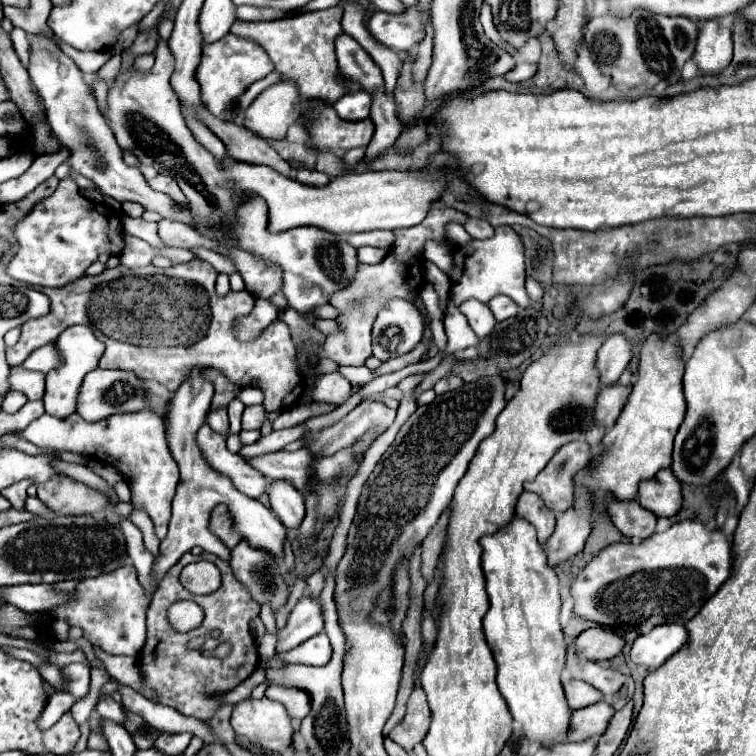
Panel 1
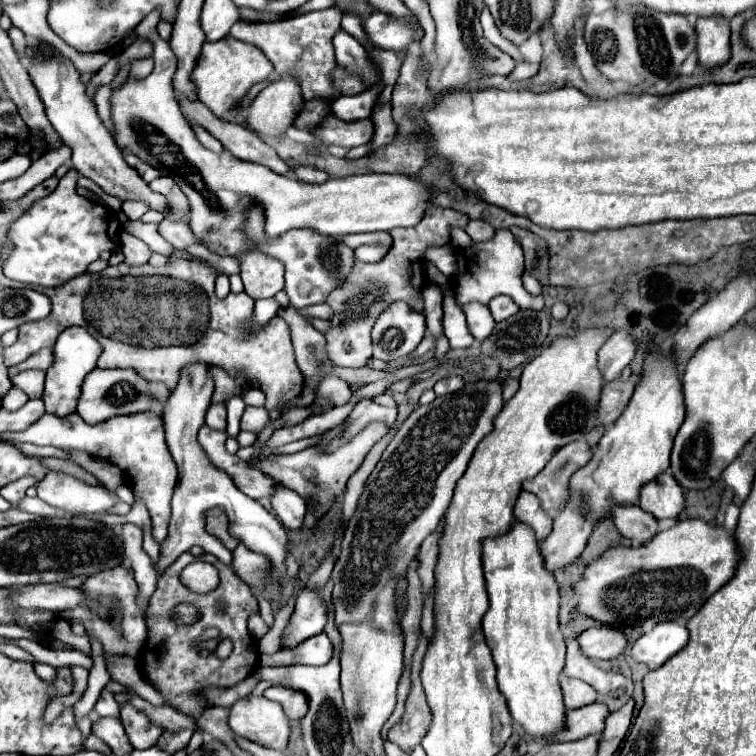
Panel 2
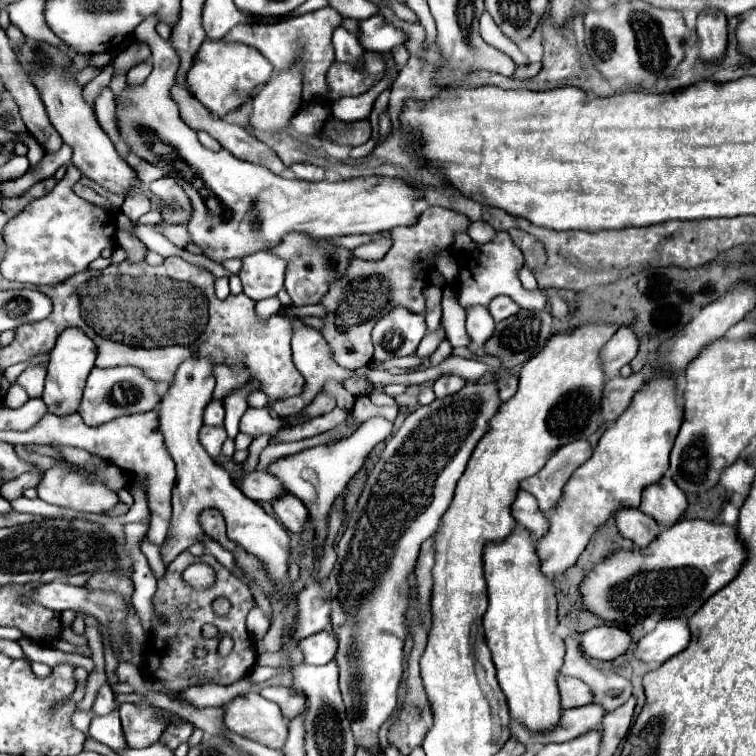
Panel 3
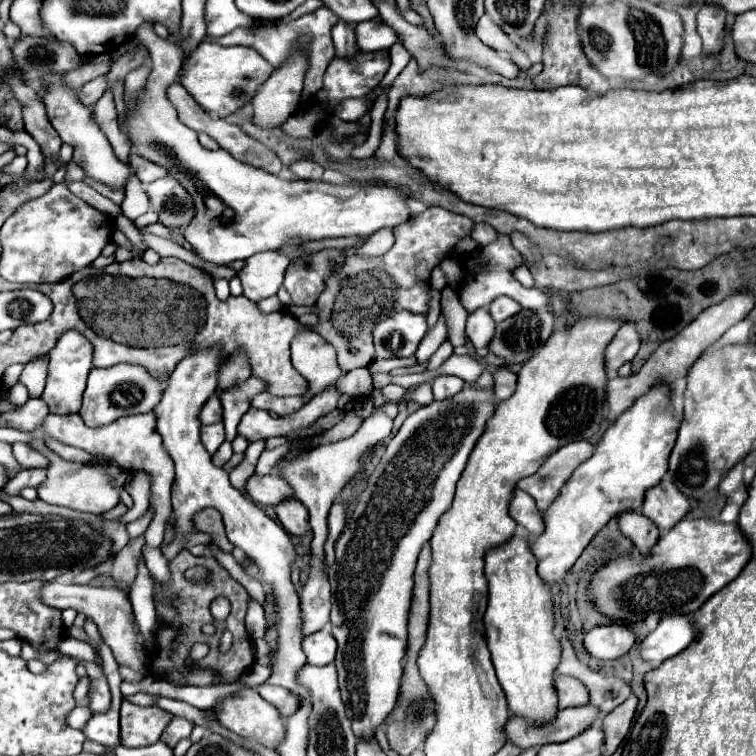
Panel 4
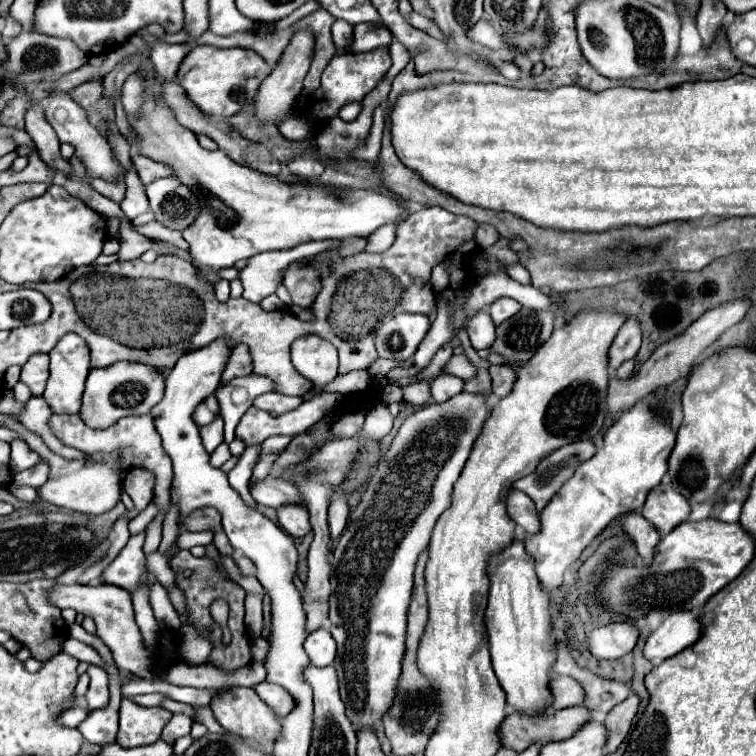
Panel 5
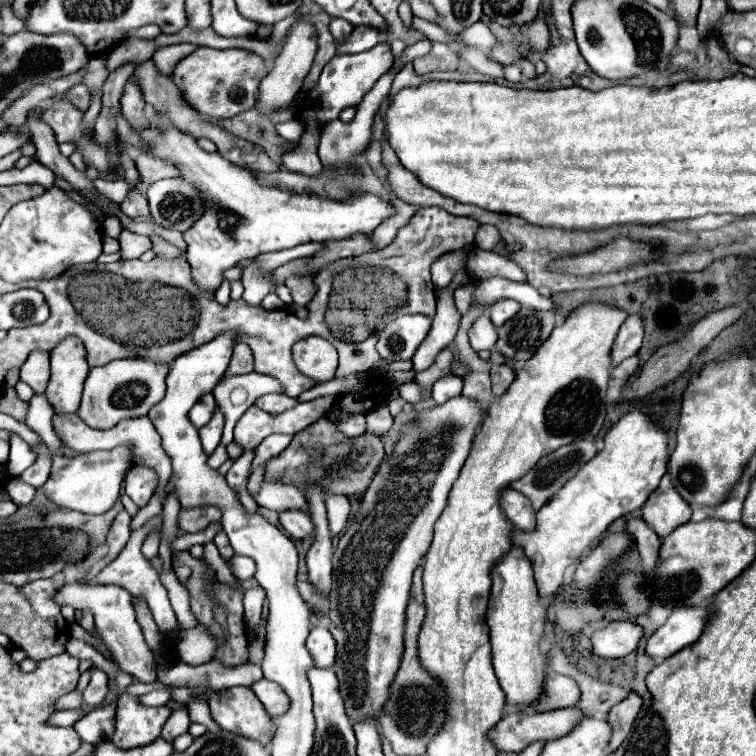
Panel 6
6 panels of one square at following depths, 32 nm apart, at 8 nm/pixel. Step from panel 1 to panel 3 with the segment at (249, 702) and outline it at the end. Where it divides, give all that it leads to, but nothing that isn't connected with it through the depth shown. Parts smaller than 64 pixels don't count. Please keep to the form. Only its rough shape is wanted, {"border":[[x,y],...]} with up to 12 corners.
{"border":[[254,688],[222,706],[224,726],[282,748],[288,720]]}

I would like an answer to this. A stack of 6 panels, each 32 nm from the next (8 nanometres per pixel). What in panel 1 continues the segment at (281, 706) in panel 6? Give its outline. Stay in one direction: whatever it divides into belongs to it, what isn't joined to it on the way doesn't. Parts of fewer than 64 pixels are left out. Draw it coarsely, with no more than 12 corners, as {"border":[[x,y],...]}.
{"border":[[270,684],[266,698],[280,702],[288,716],[308,714],[308,694]]}

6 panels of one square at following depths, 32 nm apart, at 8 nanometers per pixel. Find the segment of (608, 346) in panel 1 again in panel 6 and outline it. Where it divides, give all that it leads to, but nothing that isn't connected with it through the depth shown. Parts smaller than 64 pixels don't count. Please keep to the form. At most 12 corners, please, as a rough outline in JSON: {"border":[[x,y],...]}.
{"border":[[632,314],[618,330],[612,366],[640,350],[644,320]]}

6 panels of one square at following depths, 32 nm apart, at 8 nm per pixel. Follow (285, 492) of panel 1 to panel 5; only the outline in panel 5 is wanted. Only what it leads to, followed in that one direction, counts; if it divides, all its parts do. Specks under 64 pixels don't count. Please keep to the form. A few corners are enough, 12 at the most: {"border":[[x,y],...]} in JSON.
{"border":[[284,506],[278,510],[282,528],[292,538],[312,532],[304,506]]}

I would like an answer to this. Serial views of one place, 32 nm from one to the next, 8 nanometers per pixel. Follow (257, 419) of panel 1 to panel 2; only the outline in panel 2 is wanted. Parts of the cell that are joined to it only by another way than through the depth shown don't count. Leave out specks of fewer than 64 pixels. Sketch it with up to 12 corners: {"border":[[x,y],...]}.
{"border":[[266,408],[244,410],[240,430],[260,434],[274,428]]}

